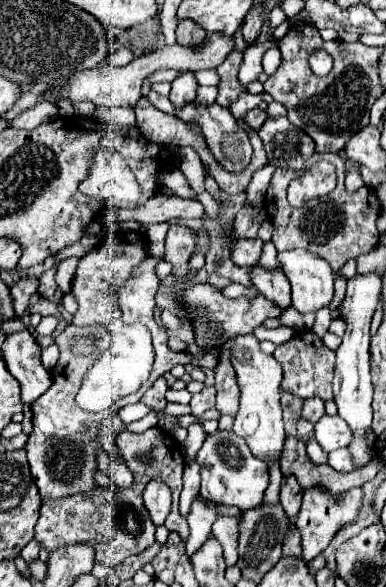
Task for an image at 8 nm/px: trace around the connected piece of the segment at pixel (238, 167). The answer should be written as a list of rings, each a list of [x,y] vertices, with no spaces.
[[[149,91],[149,93],[145,95],[145,99],[147,99],[155,109],[159,109],[159,111],[163,111],[163,113],[173,113],[173,115],[179,117],[185,123],[196,123],[199,129],[201,129],[201,135],[203,135],[203,139],[205,139],[207,149],[211,151],[211,155],[219,161],[219,165],[221,165],[225,171],[229,171],[229,173],[241,173],[241,171],[249,165],[253,149],[251,149],[247,131],[237,125],[235,117],[231,115],[229,109],[221,107],[219,103],[197,106],[194,105],[194,103],[189,103],[183,107],[183,109],[175,109],[175,107],[171,105],[169,97],[161,97],[161,95],[153,93],[153,91]]]

